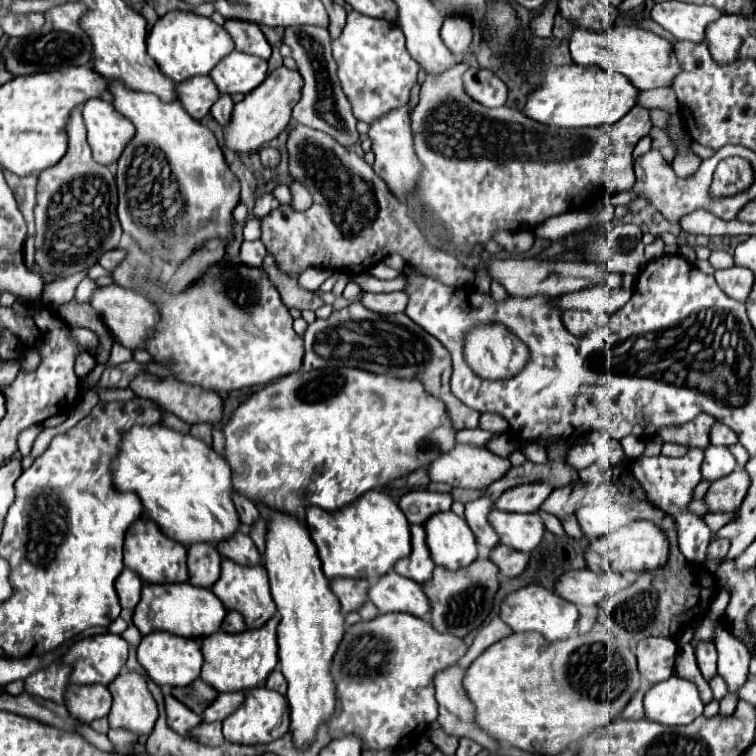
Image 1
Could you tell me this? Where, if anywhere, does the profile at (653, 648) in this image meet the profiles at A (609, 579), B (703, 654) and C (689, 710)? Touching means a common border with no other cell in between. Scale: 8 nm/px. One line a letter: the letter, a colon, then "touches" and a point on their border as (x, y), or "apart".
A: apart
B: apart
C: touches (662, 680)

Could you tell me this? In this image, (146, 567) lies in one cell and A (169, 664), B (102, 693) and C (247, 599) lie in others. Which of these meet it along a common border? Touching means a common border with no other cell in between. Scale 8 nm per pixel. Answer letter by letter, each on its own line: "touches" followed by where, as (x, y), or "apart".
A: apart
B: apart
C: apart

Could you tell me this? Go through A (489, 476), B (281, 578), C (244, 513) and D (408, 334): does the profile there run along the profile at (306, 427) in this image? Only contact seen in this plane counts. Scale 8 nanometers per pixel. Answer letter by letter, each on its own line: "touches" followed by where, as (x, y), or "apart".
A: touches (440, 454)
B: touches (283, 513)
C: touches (246, 498)
D: touches (394, 377)

